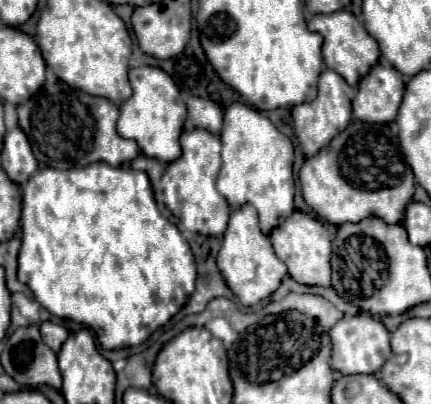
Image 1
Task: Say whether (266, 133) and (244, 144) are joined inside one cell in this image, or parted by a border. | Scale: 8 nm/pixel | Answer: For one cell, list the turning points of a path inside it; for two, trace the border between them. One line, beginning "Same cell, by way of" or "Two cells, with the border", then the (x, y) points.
Same cell, by way of (255, 138)

